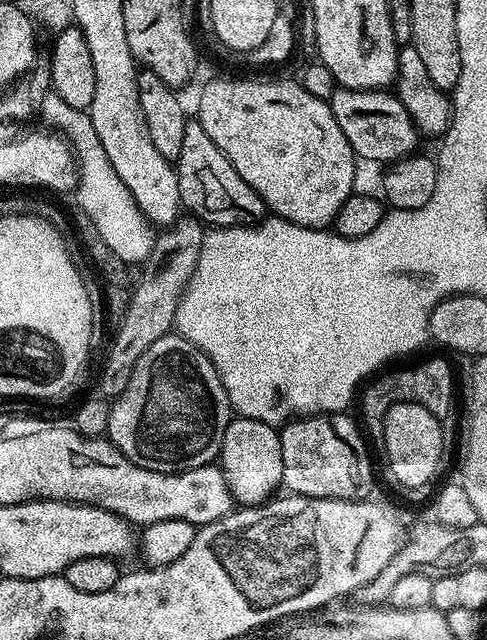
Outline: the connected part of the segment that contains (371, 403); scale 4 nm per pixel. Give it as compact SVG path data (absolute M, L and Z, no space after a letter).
M428 358L425 362L418 363L417 366L408 366L405 370L392 370L389 374L383 374L373 377L363 387L363 390L365 389L364 395L362 395L362 390L358 398L360 414L364 417L364 422L362 421L363 429L366 431L367 437L369 439L372 437L376 444L383 443L384 440L386 412L391 406L399 402L418 404L422 408L426 408L426 412L430 412L436 418L447 419L447 414L452 410L452 397L456 394L456 382L452 379L452 366L446 359Z

